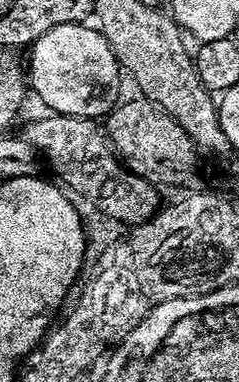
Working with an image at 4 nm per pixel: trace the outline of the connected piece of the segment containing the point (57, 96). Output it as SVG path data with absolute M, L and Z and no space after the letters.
M88 24L60 25L43 34L39 40L33 42L28 50L27 81L37 92L37 97L46 105L46 110L53 113L62 113L72 117L92 117L101 119L108 114L114 105L118 104L121 93L121 77L123 70L117 64L117 56L111 51L107 39L101 34L100 29L90 27Z

